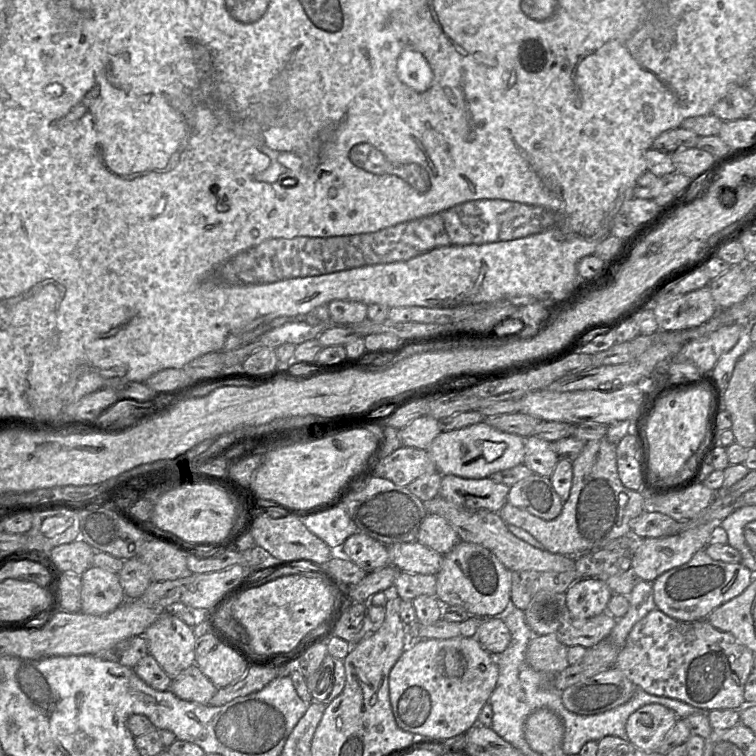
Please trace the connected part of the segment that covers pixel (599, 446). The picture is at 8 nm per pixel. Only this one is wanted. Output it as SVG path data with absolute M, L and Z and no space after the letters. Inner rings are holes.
M606 438L586 442L572 466L569 498L564 502L558 517L546 521L508 502L499 515L507 525L517 526L530 533L543 545L544 550L577 557L602 549L615 539L631 535L630 522L648 508L648 499L644 491L633 491L622 484L617 470L616 445Z

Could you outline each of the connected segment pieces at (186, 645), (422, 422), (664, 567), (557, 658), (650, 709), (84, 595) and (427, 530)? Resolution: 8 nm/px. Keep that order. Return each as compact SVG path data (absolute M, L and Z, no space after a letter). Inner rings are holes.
M164 612L146 629L143 636L147 641L149 654L156 659L171 679L195 664L197 639L194 636L193 627L188 626L174 612Z
M424 415L400 429L399 440L404 447L428 450L440 433L439 420L430 415Z
M710 521L675 535L637 539L631 560L632 571L636 579L653 582L664 572L687 563L698 550L708 545L713 529L720 525L720 522Z
M534 635L526 650L526 660L536 671L558 674L567 668L568 648L555 635Z
M647 704L634 711L626 722L628 740L645 752L655 752L678 717L661 704Z
M91 566L81 579L81 612L85 614L108 614L127 600L118 573Z
M427 514L421 523L417 541L441 555L445 555L460 542L460 539L443 517Z

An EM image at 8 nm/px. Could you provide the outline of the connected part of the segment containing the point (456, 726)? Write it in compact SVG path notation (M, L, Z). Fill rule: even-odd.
M407 637L407 647L390 670L389 699L397 725L423 736L452 738L466 733L478 723L483 706L496 687L499 669L496 658L475 637L415 639Z

